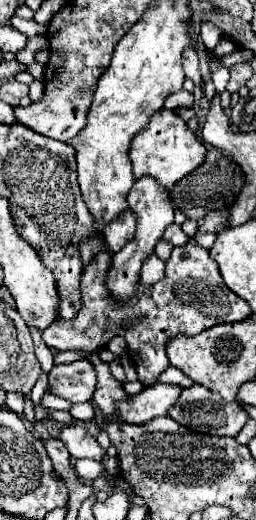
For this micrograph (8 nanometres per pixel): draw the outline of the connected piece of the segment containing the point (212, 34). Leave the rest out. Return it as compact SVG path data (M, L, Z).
M207 22L207 24L201 26L201 34L199 36L201 36L205 48L209 48L209 50L213 50L219 44L219 40L221 40L221 32L211 22Z

